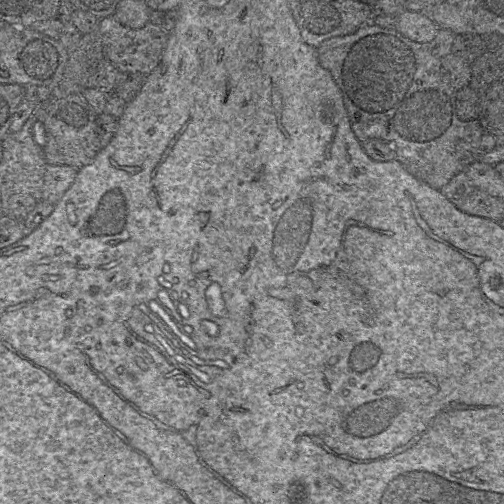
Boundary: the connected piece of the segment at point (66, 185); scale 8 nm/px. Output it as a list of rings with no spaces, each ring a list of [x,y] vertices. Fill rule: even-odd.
[[[47,164],[42,192],[42,202],[56,204],[72,186],[78,169],[66,165]]]

